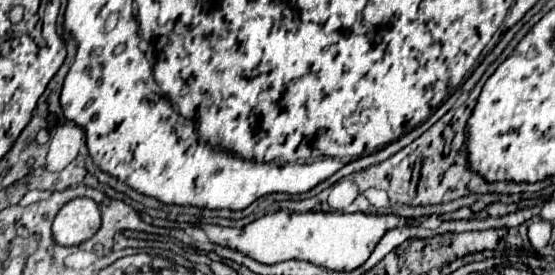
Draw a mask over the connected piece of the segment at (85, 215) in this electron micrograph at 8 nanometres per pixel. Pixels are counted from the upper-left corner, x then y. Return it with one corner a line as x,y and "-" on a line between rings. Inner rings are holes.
74,198
60,208
52,224
52,236
60,246
78,246
90,240
102,224
98,204
92,198

